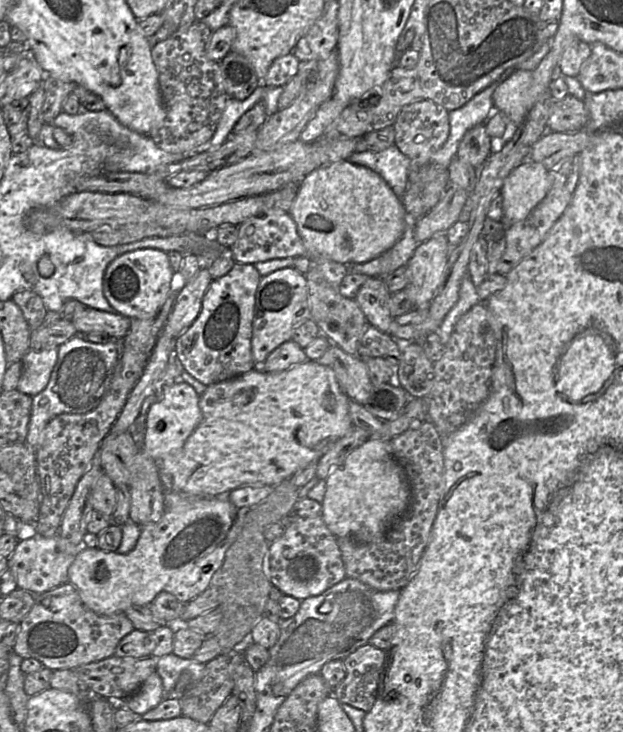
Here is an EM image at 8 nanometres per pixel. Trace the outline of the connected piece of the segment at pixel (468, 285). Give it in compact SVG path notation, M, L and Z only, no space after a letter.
M467 273L461 283L458 301L446 314L444 320L437 330L443 346L445 346L449 341L457 321L478 303L483 302L480 301L477 287L473 284L469 274Z

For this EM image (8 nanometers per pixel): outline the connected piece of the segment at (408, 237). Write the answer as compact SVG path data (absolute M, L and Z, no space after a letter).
M407 225L401 238L381 256L366 263L348 265L347 272L369 277L383 277L407 265L419 245L413 236L414 227L415 225Z

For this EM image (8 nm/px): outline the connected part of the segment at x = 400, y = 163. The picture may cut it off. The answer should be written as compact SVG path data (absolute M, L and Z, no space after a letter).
M396 144L380 152L354 152L349 160L377 172L402 200L408 185L411 160Z

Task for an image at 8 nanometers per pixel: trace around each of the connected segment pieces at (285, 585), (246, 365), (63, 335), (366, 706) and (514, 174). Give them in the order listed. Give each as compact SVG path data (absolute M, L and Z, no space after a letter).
M321 515L309 518L298 518L287 526L283 535L270 543L268 559L268 577L284 595L292 596L300 601L317 596L346 578L345 566L336 537L327 528Z
M236 263L219 279L212 280L201 311L191 326L174 341L183 368L209 386L229 380L256 368L251 353L255 297L261 276L252 264Z
M64 318L58 322L43 323L31 333L30 348L42 350L47 347L59 347L78 333L72 321Z
M367 643L344 661L346 675L333 690L340 703L369 712L377 698L377 691L386 652Z
M525 160L508 175L500 191L507 226L525 219L546 196L551 187L548 172L543 164Z

